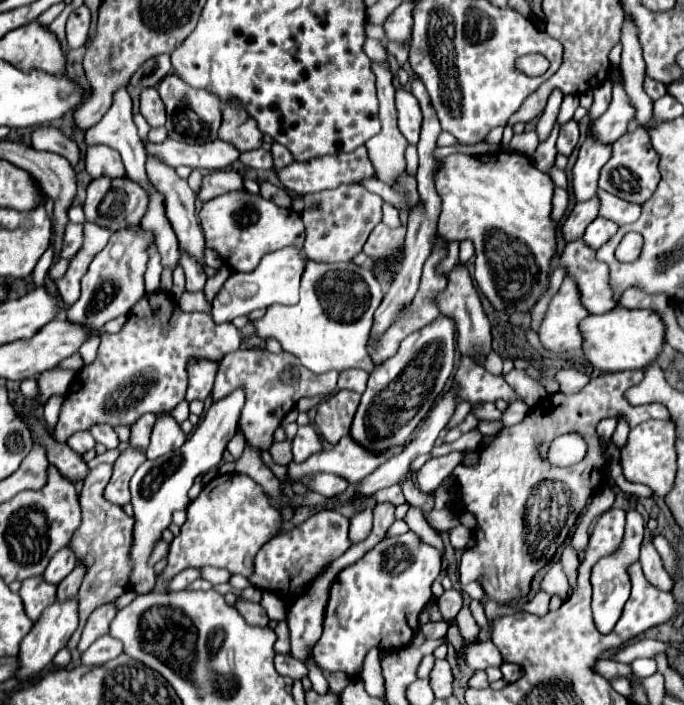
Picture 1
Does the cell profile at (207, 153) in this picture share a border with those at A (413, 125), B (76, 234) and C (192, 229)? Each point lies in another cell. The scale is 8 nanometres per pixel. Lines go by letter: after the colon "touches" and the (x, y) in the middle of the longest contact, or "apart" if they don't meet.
A: apart
B: apart
C: touches (162, 160)

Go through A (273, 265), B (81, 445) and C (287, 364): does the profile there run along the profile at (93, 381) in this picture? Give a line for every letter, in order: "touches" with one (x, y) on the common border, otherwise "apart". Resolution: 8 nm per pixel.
A: touches (217, 322)
B: touches (76, 433)
C: touches (227, 354)

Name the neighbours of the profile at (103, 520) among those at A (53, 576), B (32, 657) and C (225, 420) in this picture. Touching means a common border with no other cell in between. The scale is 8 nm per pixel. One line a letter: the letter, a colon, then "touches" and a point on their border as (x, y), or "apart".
A: touches (74, 552)
B: touches (77, 621)
C: touches (130, 551)

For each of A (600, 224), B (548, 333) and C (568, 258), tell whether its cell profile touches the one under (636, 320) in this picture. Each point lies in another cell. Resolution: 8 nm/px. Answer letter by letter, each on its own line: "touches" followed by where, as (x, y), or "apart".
A: apart
B: touches (579, 331)
C: touches (604, 312)

